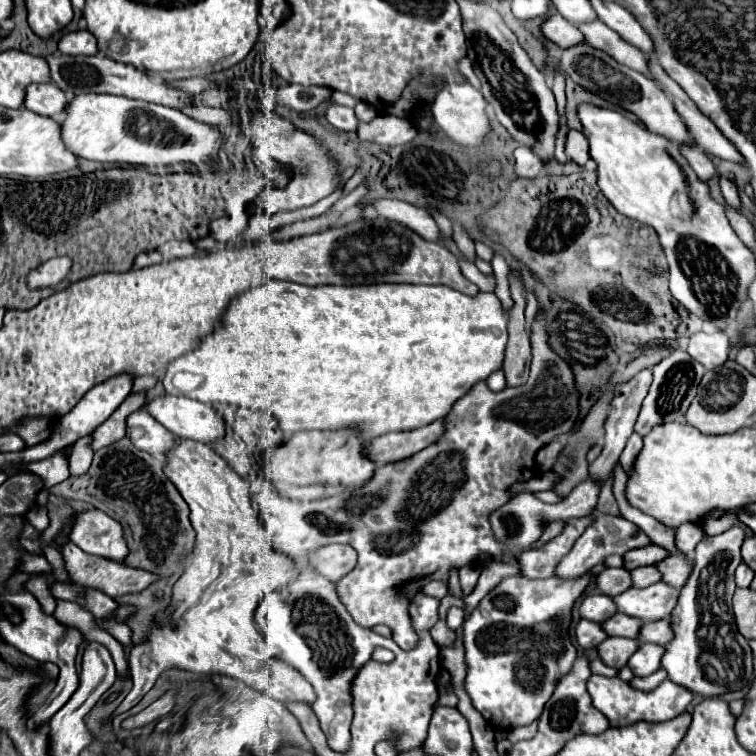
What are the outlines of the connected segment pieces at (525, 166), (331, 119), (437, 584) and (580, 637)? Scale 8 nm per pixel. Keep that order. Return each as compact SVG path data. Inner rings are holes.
M519 146L515 150L515 172L519 178L535 178L543 172L545 162L539 162L539 156L527 146Z
M329 104L325 110L325 118L337 130L343 130L343 132L355 132L357 130L357 116L355 116L353 108Z
M433 580L424 586L423 592L426 590L428 594L439 599L442 599L448 593L448 584L442 581Z
M581 620L575 628L575 636L577 636L577 644L583 650L589 650L589 648L597 648L607 638L607 632L603 632L601 624L597 624L597 622Z

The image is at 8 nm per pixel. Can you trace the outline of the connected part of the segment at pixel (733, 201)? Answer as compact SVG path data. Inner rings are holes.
M721 178L721 180L719 180L719 186L721 186L721 196L725 198L725 202L727 202L731 208L739 210L739 208L741 208L741 200L739 200L735 182L729 180L729 178Z

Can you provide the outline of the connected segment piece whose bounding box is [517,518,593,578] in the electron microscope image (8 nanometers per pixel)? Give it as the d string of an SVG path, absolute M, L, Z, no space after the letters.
M571 518L557 538L537 550L527 550L519 554L517 562L521 564L523 576L527 578L549 578L555 574L555 566L563 554L571 550L575 540L583 534L583 530L593 522L593 518Z

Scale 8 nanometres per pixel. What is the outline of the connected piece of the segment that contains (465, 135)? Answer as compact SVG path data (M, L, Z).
M469 82L447 84L433 98L433 118L449 140L453 140L461 146L481 146L487 142L487 134L491 130L489 118L485 114L485 106L487 106L487 102L485 102L483 94L479 90L475 90Z

